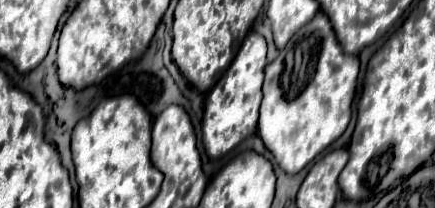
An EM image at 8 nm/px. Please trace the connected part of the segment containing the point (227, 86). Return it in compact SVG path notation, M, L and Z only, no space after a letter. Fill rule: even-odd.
M249 31L239 53L235 55L233 63L225 71L225 75L207 93L205 115L203 115L203 145L205 145L205 151L209 157L217 159L217 157L225 155L235 145L239 145L247 135L255 133L257 119L259 119L263 69L267 65L265 53L267 53L265 39L259 33Z

